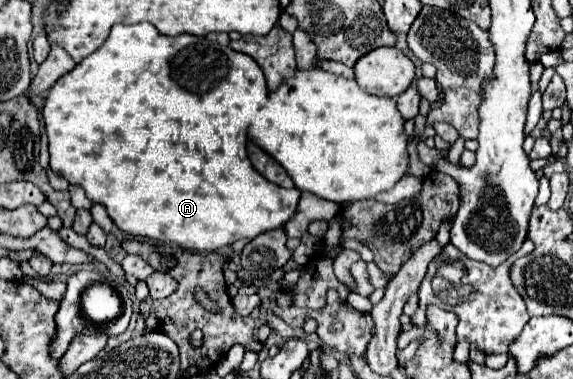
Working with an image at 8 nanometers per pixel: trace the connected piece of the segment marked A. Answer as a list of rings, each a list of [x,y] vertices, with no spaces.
[[[140,22],[134,26],[128,24],[114,24],[108,40],[88,58],[84,58],[72,72],[62,76],[50,90],[46,104],[44,104],[44,124],[48,130],[48,144],[50,144],[50,166],[66,176],[70,184],[80,184],[86,190],[86,196],[92,202],[104,204],[114,224],[132,234],[132,236],[146,236],[154,240],[164,242],[176,242],[186,250],[196,252],[216,252],[224,246],[230,246],[236,240],[242,238],[256,238],[258,234],[284,228],[290,218],[298,212],[300,202],[300,190],[296,188],[280,188],[278,184],[272,184],[262,174],[258,174],[248,158],[246,142],[248,142],[248,126],[254,118],[254,114],[262,108],[264,100],[268,98],[268,86],[266,78],[254,62],[254,58],[246,54],[238,54],[236,50],[230,50],[230,46],[220,46],[218,42],[210,42],[208,38],[192,36],[192,34],[178,34],[178,36],[166,36],[156,30],[150,22]]]

